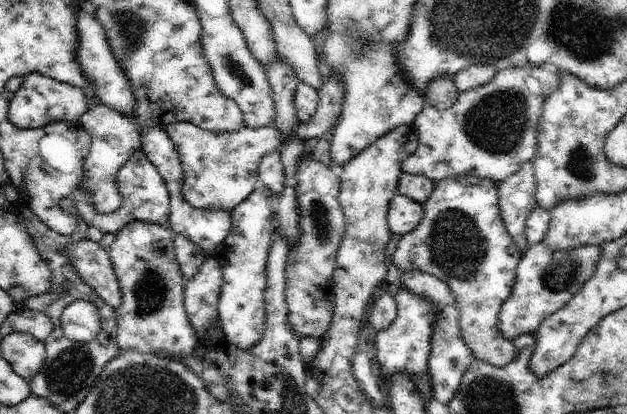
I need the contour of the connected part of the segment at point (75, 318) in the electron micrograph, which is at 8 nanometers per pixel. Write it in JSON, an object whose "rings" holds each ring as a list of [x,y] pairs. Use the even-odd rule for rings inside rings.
{"rings":[[[74,300],[60,315],[64,336],[75,342],[90,342],[102,330],[98,311],[88,300]]]}

